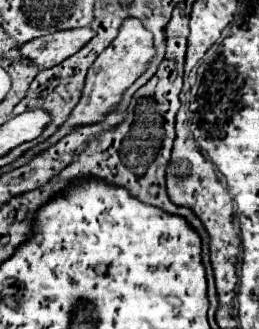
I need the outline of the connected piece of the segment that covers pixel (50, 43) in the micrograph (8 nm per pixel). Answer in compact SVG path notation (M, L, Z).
M90 28L62 30L48 34L44 38L36 38L20 46L20 54L34 62L38 68L50 68L60 64L64 58L78 52L92 38Z

